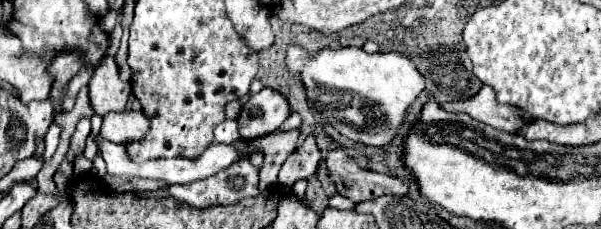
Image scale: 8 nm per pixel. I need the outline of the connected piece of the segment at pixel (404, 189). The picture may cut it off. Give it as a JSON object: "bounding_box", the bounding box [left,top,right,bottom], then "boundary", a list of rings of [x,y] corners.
{"bounding_box":[327,148,409,202],"boundary":[[[343,148],[327,154],[327,168],[331,172],[331,180],[337,184],[337,192],[355,202],[373,200],[379,196],[405,196],[409,192],[409,182],[391,174],[377,174],[359,168]]]}

